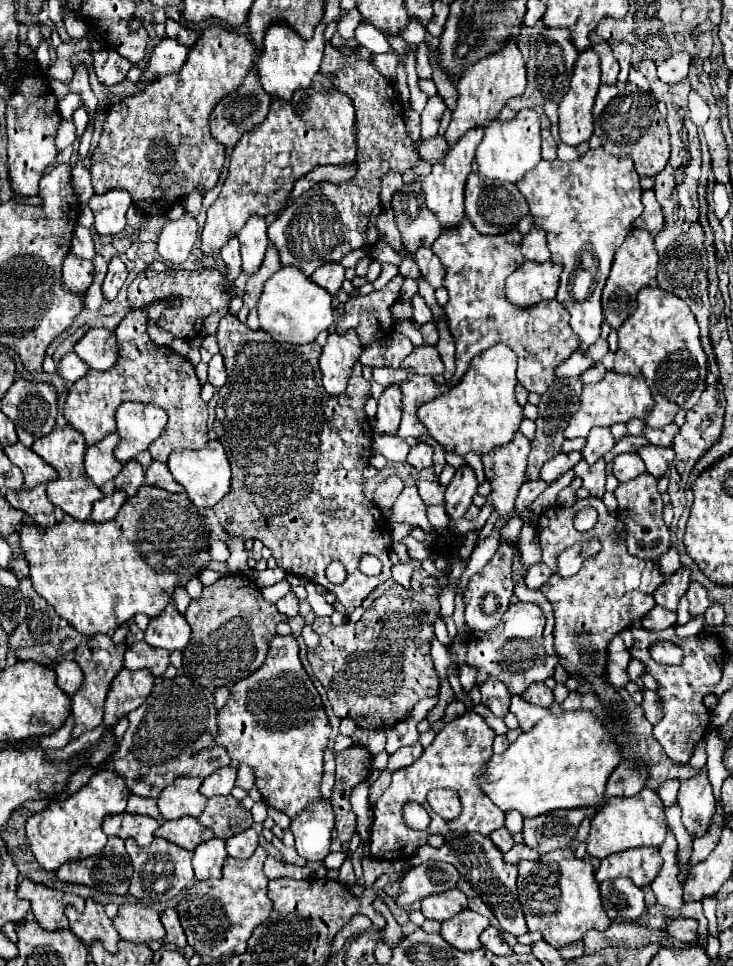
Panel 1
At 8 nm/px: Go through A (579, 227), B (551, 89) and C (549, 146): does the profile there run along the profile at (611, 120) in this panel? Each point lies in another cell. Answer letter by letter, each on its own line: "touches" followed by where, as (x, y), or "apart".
A: touches (623, 157)
B: apart
C: apart

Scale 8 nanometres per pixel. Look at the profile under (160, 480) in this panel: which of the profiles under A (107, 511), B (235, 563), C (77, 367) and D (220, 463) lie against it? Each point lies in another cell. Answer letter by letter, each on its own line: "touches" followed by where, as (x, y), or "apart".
A: apart
B: apart
C: apart
D: touches (174, 477)

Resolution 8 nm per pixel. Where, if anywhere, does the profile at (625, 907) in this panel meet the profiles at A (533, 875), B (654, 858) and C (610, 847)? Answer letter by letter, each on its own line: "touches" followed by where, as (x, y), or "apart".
A: touches (603, 905)
B: touches (624, 877)
C: apart

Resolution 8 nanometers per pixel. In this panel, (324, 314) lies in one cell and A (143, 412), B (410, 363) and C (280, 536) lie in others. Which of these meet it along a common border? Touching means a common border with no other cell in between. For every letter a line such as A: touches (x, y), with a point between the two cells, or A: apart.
A: apart
B: apart
C: touches (283, 342)

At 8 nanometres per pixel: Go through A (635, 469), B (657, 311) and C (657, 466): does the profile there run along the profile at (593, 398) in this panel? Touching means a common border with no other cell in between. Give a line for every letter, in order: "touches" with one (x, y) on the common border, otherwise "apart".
A: apart
B: touches (645, 384)
C: apart

